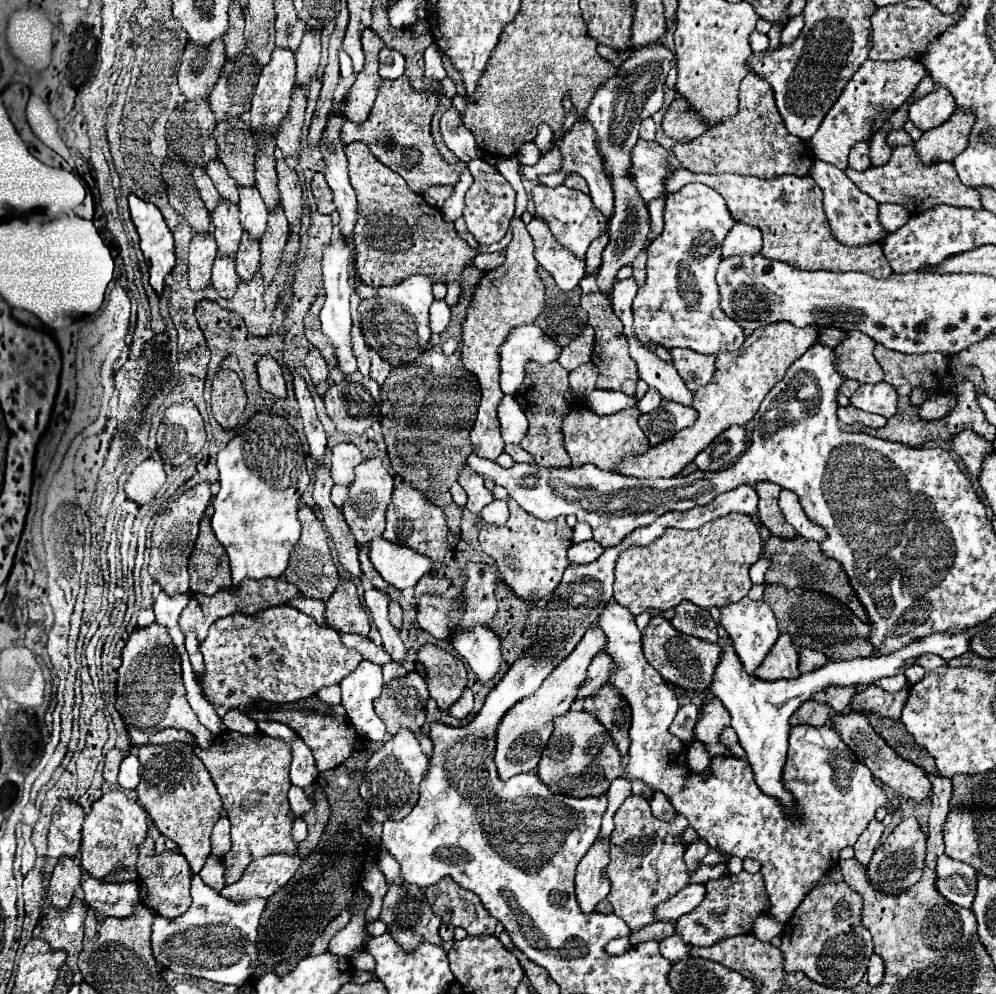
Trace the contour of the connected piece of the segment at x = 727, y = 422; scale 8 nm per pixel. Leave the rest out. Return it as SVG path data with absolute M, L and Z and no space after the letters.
M770 324L752 332L740 350L736 352L718 352L716 354L716 372L712 380L698 388L694 394L692 408L698 412L698 420L694 426L680 430L672 440L660 442L652 446L648 452L638 456L626 456L622 462L616 464L616 472L634 478L672 478L678 476L686 464L690 464L698 452L702 452L720 432L728 430L730 426L746 426L760 402L764 400L766 392L774 388L786 376L786 370L798 360L812 344L816 342L816 326L796 328L792 324Z

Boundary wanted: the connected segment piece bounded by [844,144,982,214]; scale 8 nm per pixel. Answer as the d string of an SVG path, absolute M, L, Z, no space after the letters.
M914 144L908 146L896 146L892 150L892 156L888 164L880 168L868 168L864 172L856 172L852 168L846 168L844 174L856 184L858 190L872 196L876 202L892 202L902 204L908 208L910 214L920 214L926 208L948 204L948 206L962 206L962 208L974 208L980 210L980 196L974 188L960 182L952 162L934 162L934 164L922 164L918 158Z

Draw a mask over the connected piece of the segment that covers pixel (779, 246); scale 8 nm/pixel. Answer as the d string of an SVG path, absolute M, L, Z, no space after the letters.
M676 168L666 182L668 192L678 192L690 182L702 182L714 188L728 204L728 210L736 222L752 224L762 230L764 246L762 256L772 260L784 260L800 270L830 270L830 272L864 272L870 276L890 276L892 268L882 252L880 244L868 244L860 248L848 248L832 240L824 208L820 186L810 176L780 176L770 180L748 178L738 174L694 174L684 168Z

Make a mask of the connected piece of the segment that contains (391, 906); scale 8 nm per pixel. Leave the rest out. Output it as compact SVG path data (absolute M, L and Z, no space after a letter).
M388 884L388 892L384 896L384 904L382 904L382 912L380 912L380 920L388 926L390 936L406 950L410 952L412 948L416 948L416 944L430 940L432 944L442 944L442 938L438 936L438 928L440 928L440 918L432 912L432 908L426 902L426 894L424 888L418 888L414 884Z

